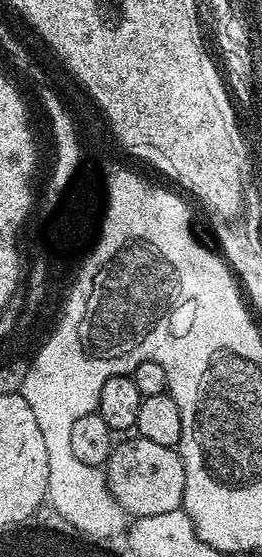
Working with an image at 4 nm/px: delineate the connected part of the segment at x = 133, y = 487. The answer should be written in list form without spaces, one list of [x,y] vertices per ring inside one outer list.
[[[135,435],[134,440],[120,443],[104,465],[106,485],[114,496],[115,504],[126,511],[127,517],[137,518],[176,511],[184,498],[184,462],[177,448],[148,442],[148,438]]]

